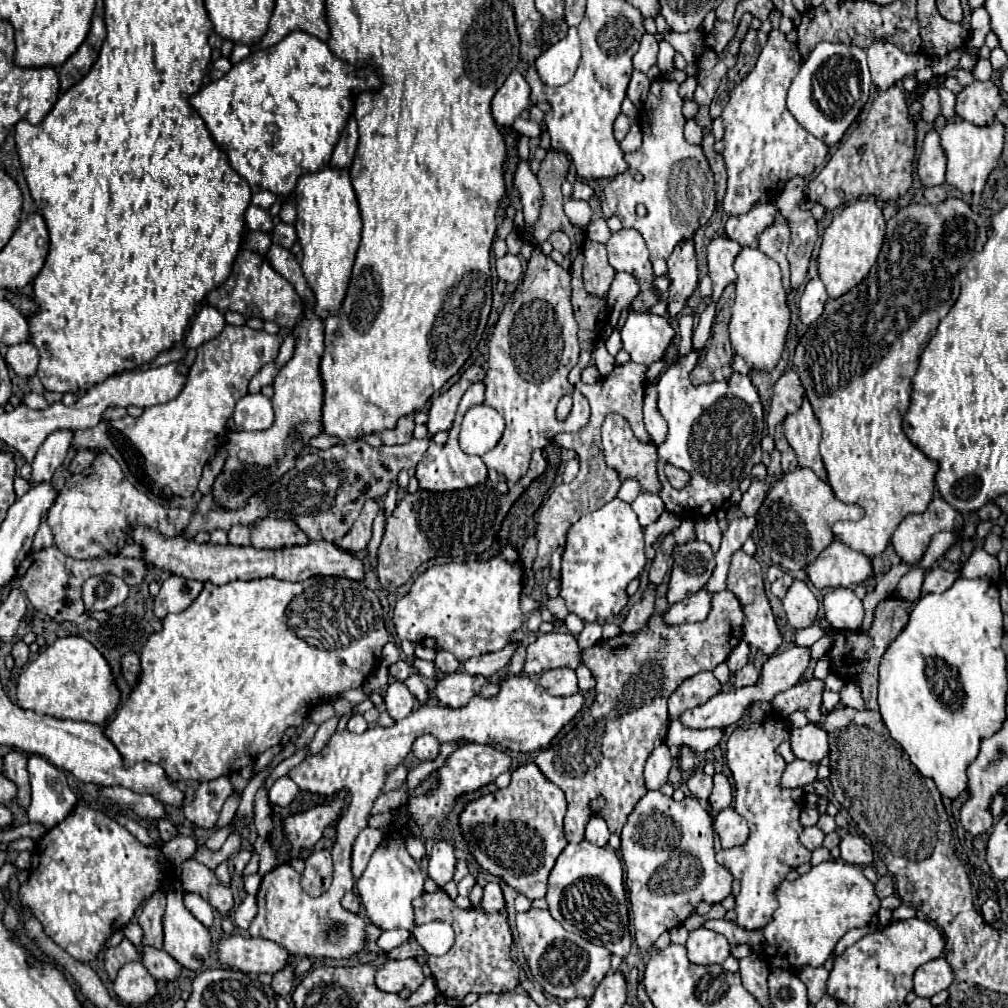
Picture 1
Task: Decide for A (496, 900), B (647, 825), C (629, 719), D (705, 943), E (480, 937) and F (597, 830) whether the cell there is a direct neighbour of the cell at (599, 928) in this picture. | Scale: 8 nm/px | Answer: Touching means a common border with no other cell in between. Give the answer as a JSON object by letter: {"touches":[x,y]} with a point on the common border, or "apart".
{"A":"apart","B":{"touches":[625,886]},"C":{"touches":[576,843]},"D":"apart","E":"apart","F":{"touches":[594,843]}}

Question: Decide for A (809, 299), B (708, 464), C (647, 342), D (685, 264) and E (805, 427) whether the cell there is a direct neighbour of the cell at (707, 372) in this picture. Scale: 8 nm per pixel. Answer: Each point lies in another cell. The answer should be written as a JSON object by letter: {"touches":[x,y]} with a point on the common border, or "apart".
{"A":"apart","B":{"touches":[709,382]},"C":"apart","D":"apart","E":"apart"}

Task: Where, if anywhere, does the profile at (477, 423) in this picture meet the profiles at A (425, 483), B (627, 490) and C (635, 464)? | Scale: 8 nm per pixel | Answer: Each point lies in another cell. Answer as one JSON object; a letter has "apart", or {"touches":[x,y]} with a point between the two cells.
{"A":{"touches":[459,433]},"B":"apart","C":"apart"}

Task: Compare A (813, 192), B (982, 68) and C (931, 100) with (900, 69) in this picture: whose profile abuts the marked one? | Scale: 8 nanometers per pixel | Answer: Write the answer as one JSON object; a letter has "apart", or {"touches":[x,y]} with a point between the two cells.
{"A":{"touches":[887,88]},"B":"apart","C":"apart"}

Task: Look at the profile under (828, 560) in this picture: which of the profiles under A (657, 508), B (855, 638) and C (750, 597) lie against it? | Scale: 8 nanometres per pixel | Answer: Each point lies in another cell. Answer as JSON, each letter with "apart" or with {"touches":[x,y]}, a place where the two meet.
{"A":"apart","B":"apart","C":"apart"}

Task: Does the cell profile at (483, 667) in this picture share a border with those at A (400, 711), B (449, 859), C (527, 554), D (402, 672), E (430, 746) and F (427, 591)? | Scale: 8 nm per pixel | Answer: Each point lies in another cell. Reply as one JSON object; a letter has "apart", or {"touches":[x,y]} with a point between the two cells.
{"A":"apart","B":"apart","C":"apart","D":"apart","E":"apart","F":{"touches":[484,653]}}

